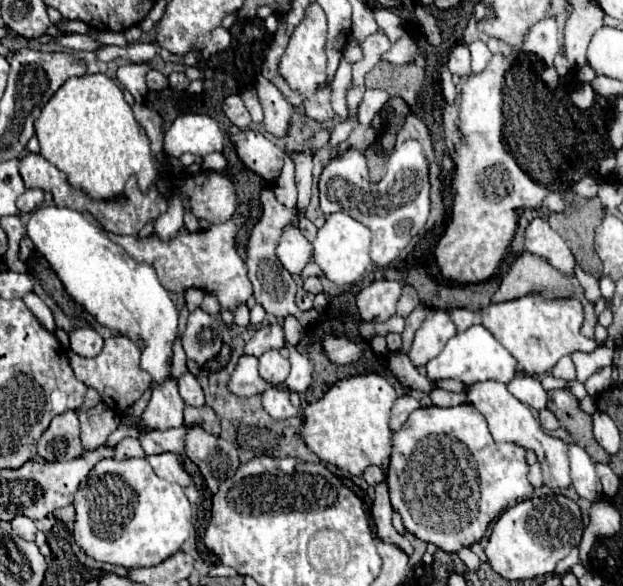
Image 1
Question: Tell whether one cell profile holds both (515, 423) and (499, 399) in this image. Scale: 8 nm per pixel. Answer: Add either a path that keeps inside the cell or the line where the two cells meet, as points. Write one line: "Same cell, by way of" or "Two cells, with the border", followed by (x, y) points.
Same cell, by way of (509, 410)

